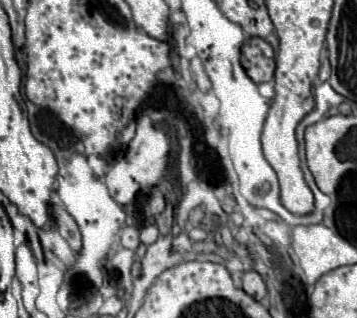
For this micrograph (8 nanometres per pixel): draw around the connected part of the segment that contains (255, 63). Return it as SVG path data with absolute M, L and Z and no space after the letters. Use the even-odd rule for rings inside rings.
M251 36L243 42L241 64L253 82L269 82L275 72L273 48L263 38Z

